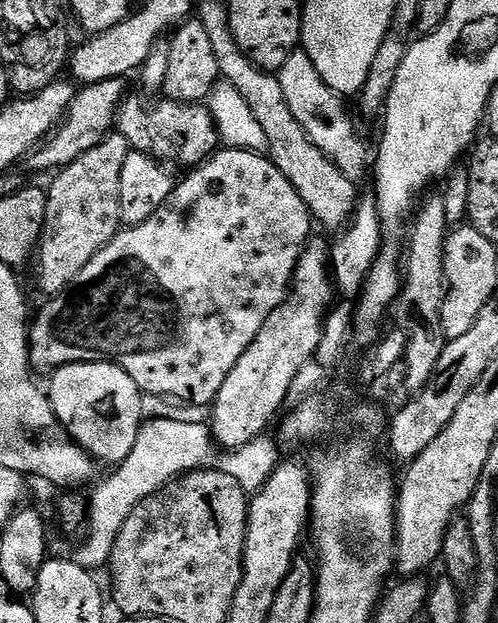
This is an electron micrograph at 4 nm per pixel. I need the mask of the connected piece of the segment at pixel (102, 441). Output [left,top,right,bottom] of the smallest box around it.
[48,361,144,467]

